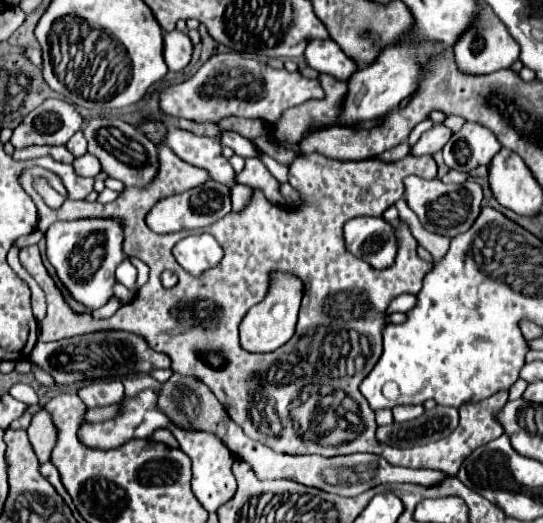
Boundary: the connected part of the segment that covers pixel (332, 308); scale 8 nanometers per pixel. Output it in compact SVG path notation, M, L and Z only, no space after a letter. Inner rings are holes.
M159 147L159 171L149 185L125 187L121 195L107 205L101 205L97 201L71 201L65 197L59 209L51 209L37 193L33 183L37 177L43 177L61 195L63 183L57 175L51 175L47 169L31 167L23 173L21 185L37 205L37 228L40 231L45 233L53 223L62 220L89 217L119 219L123 223L125 257L137 257L151 267L149 283L137 291L135 299L129 305L123 305L111 319L97 321L87 313L77 315L71 311L71 307L63 301L61 291L55 287L53 279L45 271L39 249L35 245L21 249L21 265L45 291L47 301L47 315L39 322L38 340L54 342L105 329L135 333L143 337L151 349L169 355L173 361L173 371L193 375L203 381L219 397L231 419L247 433L247 437L263 441L275 451L319 453L325 457L349 453L375 453L399 467L429 467L447 475L457 475L459 465L471 455L475 447L489 443L503 433L503 427L495 421L493 413L497 413L505 405L509 397L507 389L491 395L487 401L463 405L459 409L459 427L449 437L411 449L395 449L375 439L375 413L359 391L359 383L367 377L367 373L373 369L373 363L381 357L381 329L387 323L387 317L383 315L385 307L403 293L417 295L423 287L423 277L435 267L435 263L427 263L417 255L415 237L411 237L411 231L405 223L399 223L399 253L395 265L383 271L373 269L371 265L359 261L345 249L343 225L349 219L361 215L381 215L387 207L395 205L403 197L405 175L421 175L425 179L433 179L437 177L437 165L429 155L407 155L403 161L397 163L383 163L377 159L337 161L319 153L299 155L291 163L291 179L293 187L305 199L303 207L287 211L279 205L269 203L261 189L253 189L251 201L245 209L241 209L239 213L229 213L219 223L213 223L207 229L157 235L145 225L145 213L155 205L155 201L163 199L167 193L181 193L203 185L209 178L207 171L185 163L169 147ZM197 233L211 233L223 247L225 255L215 269L207 269L201 275L191 275L185 273L175 261L173 247L177 241ZM165 269L173 269L179 275L179 283L171 289L165 289L159 279L161 271ZM271 271L295 273L303 281L305 295L299 309L299 323L295 327L295 335L289 339L287 345L275 349L273 353L249 353L239 345L239 323L247 315L251 305L263 301ZM341 331L357 331L359 335L365 335L371 341L371 357L367 359L367 365L355 365L345 357L345 349L341 349L341 343L335 341ZM207 345L211 345L211 349L227 349L227 365L223 369L207 369L207 365L203 365L203 361L195 357L195 349L207 349ZM317 381L343 381L339 389L343 389L349 397L359 403L359 413L365 423L365 429L353 441L319 447L311 441L303 441L301 435L295 433L295 427L289 417L289 405L293 399L297 399L299 389L303 385Z

